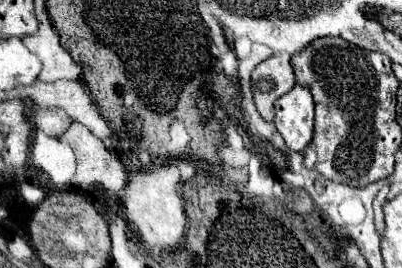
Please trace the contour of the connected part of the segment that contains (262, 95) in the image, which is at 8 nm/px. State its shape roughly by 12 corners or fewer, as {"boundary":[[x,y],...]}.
{"boundary":[[287,54],[251,72],[257,112],[273,122],[273,102],[295,86]]}

